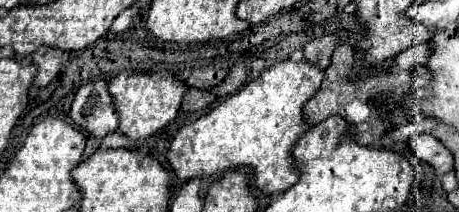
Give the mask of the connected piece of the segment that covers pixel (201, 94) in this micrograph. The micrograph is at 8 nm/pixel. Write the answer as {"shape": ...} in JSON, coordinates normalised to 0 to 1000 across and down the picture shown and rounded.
{"shape":[[[414,420],[401,467],[397,467],[397,514],[401,524],[436,524],[453,495],[462,495],[466,476],[475,476],[475,458],[462,439],[462,429],[449,429],[449,420]]]}

